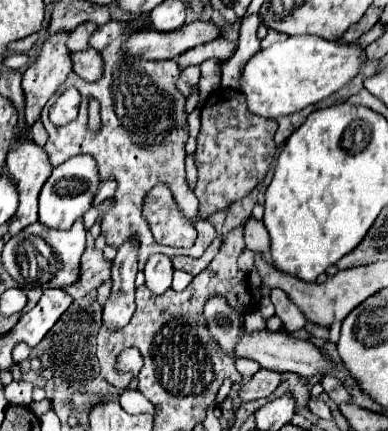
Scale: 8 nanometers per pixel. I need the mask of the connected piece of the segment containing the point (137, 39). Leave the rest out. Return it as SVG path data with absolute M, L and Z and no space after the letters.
M192 21L170 33L160 33L156 29L142 29L134 33L130 41L126 41L126 49L146 59L162 61L162 59L174 59L196 45L214 41L218 35L220 27L216 27L212 21Z

